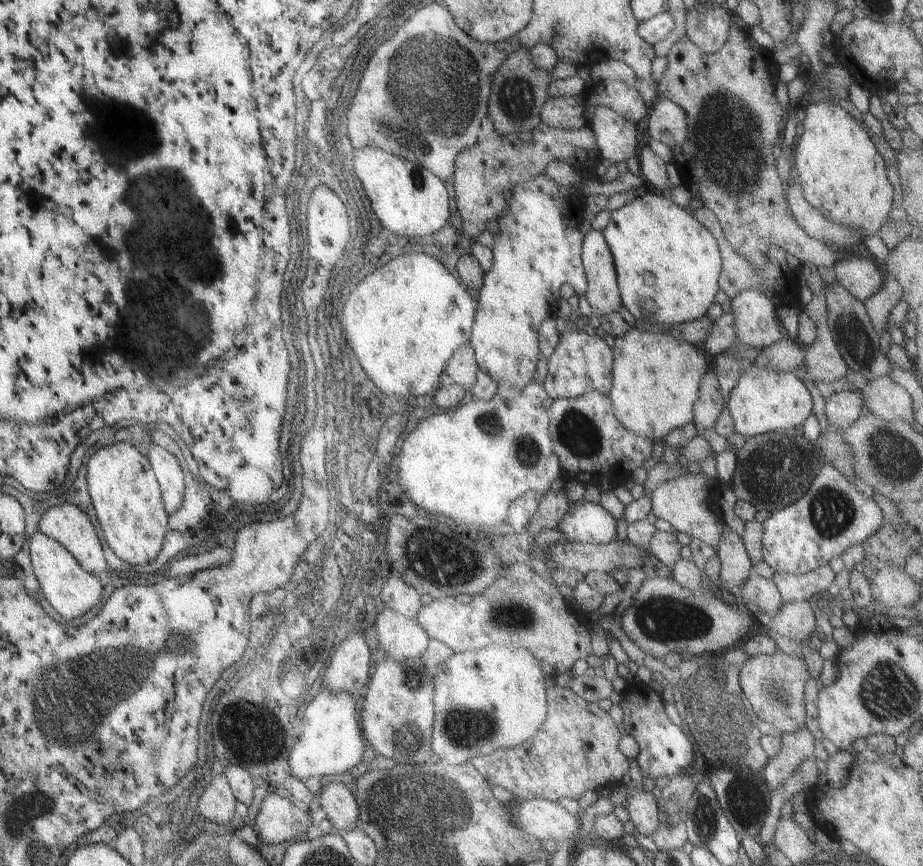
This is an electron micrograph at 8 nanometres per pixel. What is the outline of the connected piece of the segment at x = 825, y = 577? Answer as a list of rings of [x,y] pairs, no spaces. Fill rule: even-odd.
[[[821,565],[805,574],[794,575],[783,571],[774,572],[771,576],[773,584],[781,596],[783,603],[807,601],[823,592],[833,581],[834,573],[829,565]]]

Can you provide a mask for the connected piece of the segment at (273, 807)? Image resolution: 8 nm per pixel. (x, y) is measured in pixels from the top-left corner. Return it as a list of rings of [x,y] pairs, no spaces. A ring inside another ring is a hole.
[[[274,792],[263,795],[253,823],[257,838],[267,844],[303,838],[309,826],[309,812],[301,804],[289,802]]]

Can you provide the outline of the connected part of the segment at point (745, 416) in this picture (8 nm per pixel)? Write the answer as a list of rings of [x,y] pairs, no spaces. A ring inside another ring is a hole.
[[[754,362],[741,372],[735,386],[724,401],[733,422],[733,432],[753,438],[773,431],[785,431],[802,425],[811,415],[811,396],[794,372],[773,372],[757,368]]]

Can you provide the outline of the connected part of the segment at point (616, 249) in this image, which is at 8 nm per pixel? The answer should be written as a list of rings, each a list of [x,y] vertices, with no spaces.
[[[646,188],[641,190],[639,194],[631,202],[627,202],[626,205],[621,206],[621,208],[610,212],[609,222],[600,231],[603,240],[610,249],[610,254],[612,256],[612,262],[614,264],[614,271],[616,274],[616,285],[619,291],[619,296],[621,299],[621,304],[624,306],[629,314],[637,320],[650,321],[651,323],[662,323],[666,325],[678,325],[684,322],[691,322],[692,320],[697,320],[701,316],[705,315],[707,308],[713,304],[713,296],[715,296],[717,290],[718,276],[721,270],[721,256],[718,249],[718,244],[715,238],[709,230],[707,230],[699,221],[695,220],[691,216],[690,211],[686,211],[684,207],[679,207],[669,200],[667,194],[662,194]]]

